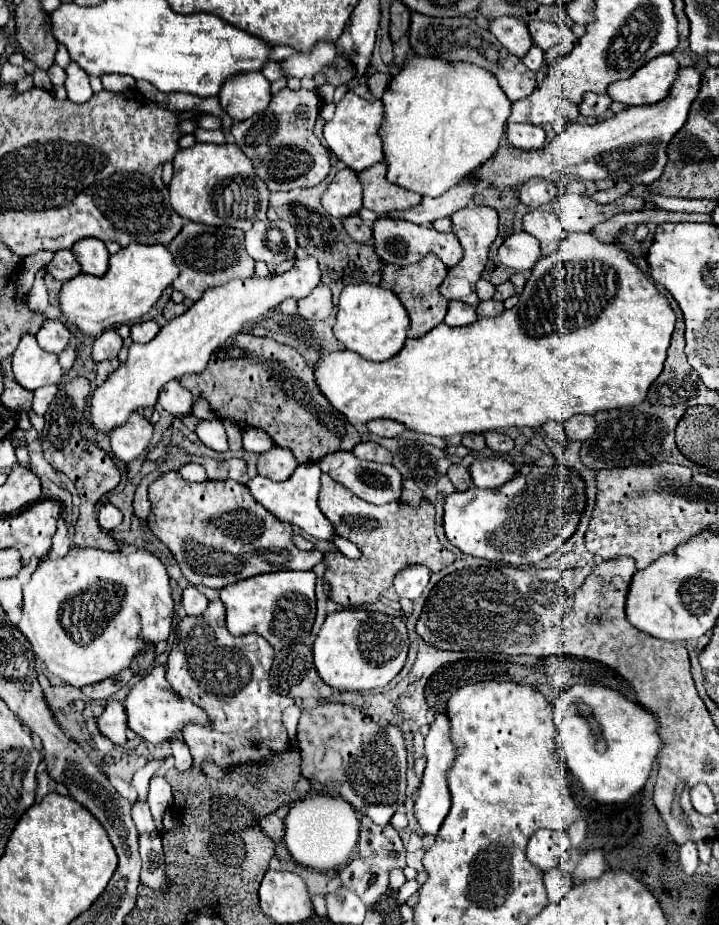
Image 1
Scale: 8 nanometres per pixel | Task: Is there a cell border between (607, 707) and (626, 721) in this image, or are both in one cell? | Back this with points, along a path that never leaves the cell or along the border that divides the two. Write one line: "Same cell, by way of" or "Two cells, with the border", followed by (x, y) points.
Same cell, by way of (616, 717)

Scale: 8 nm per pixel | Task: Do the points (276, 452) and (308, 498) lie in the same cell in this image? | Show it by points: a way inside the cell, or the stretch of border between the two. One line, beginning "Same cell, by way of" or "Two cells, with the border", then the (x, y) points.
Two cells, with the border (258, 475), (267, 477), (275, 482), (286, 481), (286, 479), (292, 476), (292, 473), (294, 473), (299, 464)

